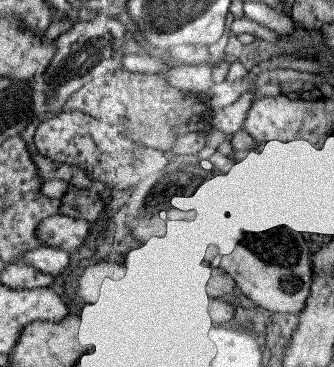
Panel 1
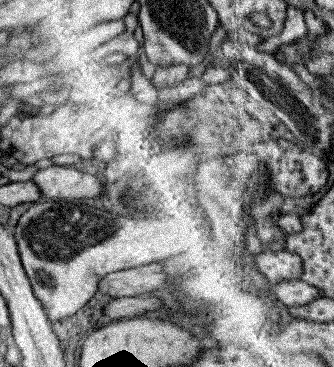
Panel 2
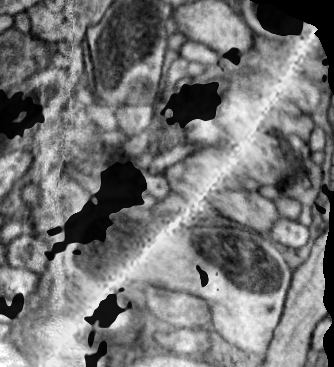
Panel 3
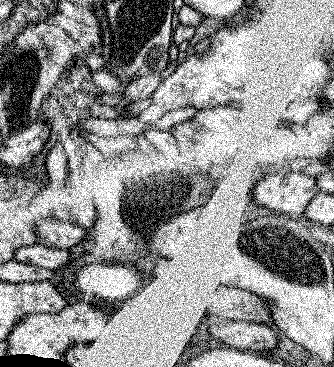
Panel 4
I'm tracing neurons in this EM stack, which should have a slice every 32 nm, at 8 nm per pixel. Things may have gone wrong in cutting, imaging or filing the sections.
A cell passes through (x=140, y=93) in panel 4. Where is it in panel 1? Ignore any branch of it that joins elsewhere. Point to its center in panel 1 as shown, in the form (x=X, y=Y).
(x=196, y=56)

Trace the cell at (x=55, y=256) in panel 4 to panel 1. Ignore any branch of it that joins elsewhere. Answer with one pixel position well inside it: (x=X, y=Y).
(x=48, y=260)

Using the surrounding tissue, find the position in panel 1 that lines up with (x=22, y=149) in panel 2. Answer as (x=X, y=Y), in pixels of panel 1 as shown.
(x=320, y=134)

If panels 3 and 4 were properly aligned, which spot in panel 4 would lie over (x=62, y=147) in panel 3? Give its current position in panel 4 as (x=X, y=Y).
(x=75, y=111)

